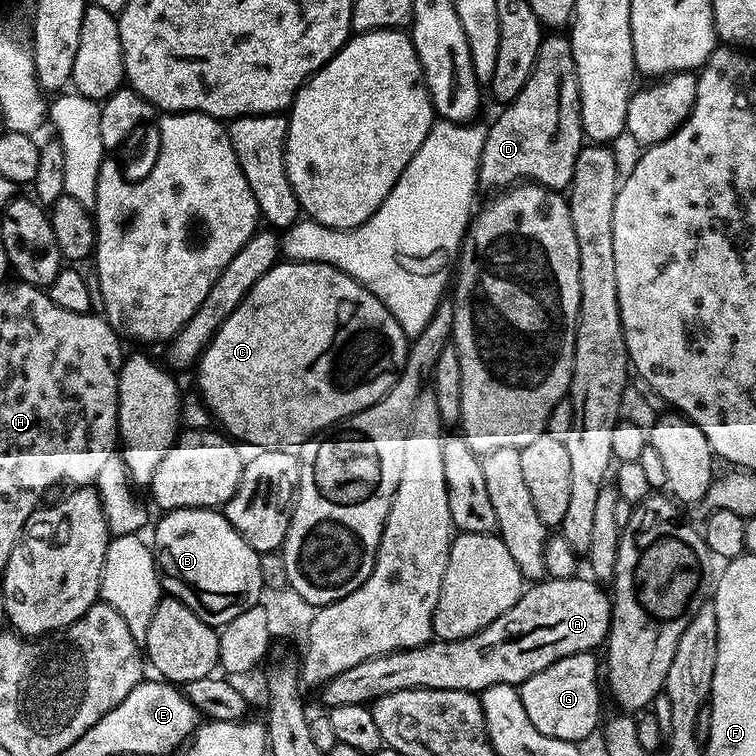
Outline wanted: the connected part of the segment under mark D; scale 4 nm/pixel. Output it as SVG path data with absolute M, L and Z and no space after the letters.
M548 34L541 39L538 58L526 86L513 98L511 104L499 109L500 117L486 128L486 142L482 146L479 187L503 190L521 182L541 184L543 188L564 190L571 185L576 159L586 137L580 125L580 91L574 66L572 42L564 34Z

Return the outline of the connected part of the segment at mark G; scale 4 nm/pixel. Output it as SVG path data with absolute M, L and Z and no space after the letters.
M579 652L573 656L567 656L550 666L546 666L546 670L538 670L538 674L526 678L523 684L519 685L522 706L526 706L526 714L530 718L530 722L534 722L534 727L542 730L542 734L550 734L550 738L584 742L584 739L595 728L597 731L602 720L602 715L600 716L602 680L601 677L600 680L596 677L596 660L594 657L592 652Z

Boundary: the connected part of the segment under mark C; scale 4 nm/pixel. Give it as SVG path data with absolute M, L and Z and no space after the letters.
M288 260L277 262L266 274L262 274L262 278L258 278L258 282L254 282L244 301L234 310L234 314L230 314L230 318L226 318L226 322L222 322L210 343L204 347L204 353L200 355L194 373L196 372L196 384L200 387L200 396L204 399L205 406L212 411L213 418L221 424L219 427L229 437L236 442L245 440L246 443L253 444L256 450L271 450L287 445L287 440L293 444L292 446L299 446L321 430L331 429L355 412L383 400L392 391L396 377L408 363L409 343L409 337L405 336L402 326L398 326L394 314L390 314L383 302L374 294L370 294L370 290L366 290L354 278L329 264Z

